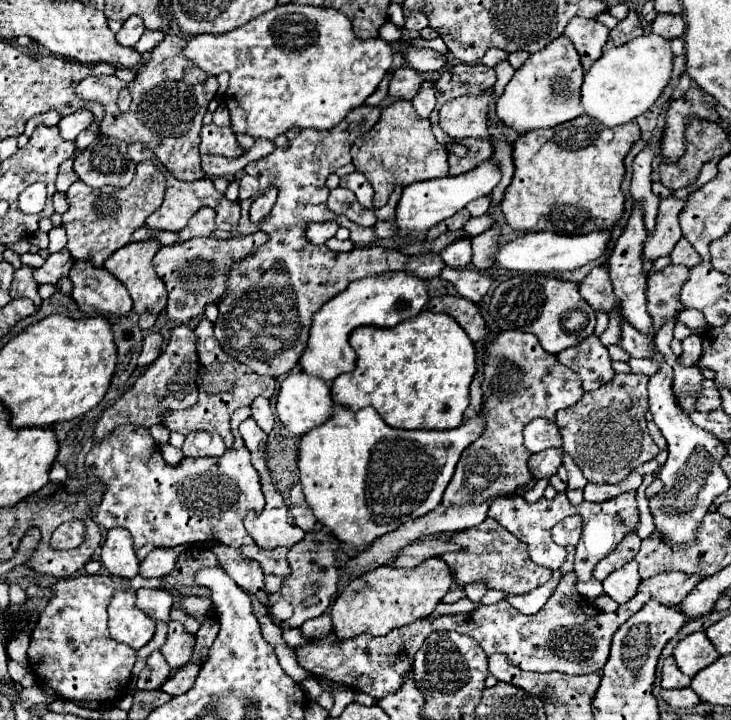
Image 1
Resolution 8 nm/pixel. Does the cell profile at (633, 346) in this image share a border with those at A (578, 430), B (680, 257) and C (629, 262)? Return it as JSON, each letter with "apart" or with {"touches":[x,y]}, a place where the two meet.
{"A":"apart","B":"apart","C":{"touches":[637,329]}}

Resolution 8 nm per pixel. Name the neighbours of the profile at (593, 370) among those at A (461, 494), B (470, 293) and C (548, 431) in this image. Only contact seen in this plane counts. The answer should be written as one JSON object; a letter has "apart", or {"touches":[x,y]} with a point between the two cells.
{"A":{"touches":[577,373]},"B":"apart","C":"apart"}

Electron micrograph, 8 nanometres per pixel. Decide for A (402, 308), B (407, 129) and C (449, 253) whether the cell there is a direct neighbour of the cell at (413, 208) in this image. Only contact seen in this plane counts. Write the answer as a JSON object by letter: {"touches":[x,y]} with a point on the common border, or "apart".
{"A":"apart","B":{"touches":[426,179]},"C":"apart"}

